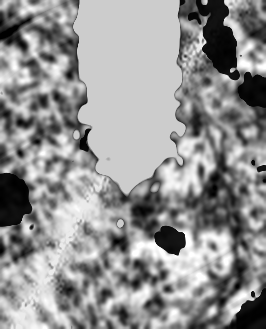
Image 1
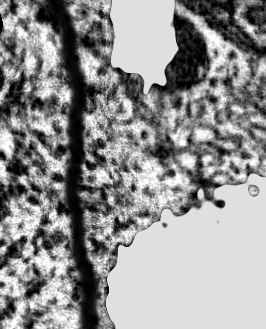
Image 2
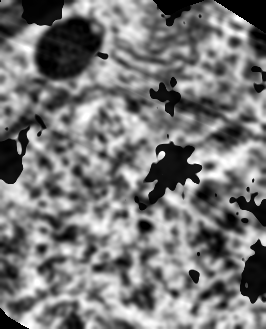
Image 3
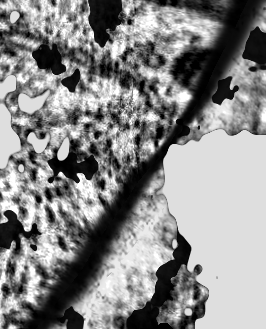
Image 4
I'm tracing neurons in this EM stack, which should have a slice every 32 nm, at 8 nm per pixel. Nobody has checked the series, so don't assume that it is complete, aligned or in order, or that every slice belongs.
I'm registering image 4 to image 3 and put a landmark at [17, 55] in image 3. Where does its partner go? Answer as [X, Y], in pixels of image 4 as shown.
[181, 29]

